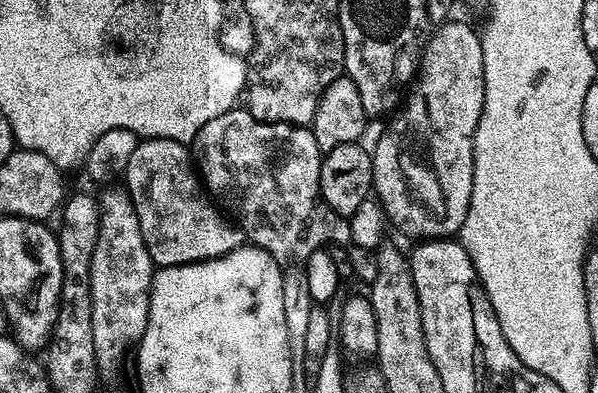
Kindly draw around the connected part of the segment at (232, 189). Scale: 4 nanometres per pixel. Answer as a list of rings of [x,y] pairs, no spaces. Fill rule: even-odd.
[[[236,108],[216,116],[197,132],[193,143],[193,161],[210,197],[234,221],[254,245],[261,247],[284,268],[306,263],[313,252],[332,244],[351,242],[351,224],[325,204],[319,187],[321,151],[315,134],[306,126],[290,126],[284,122],[262,122],[246,108]]]

